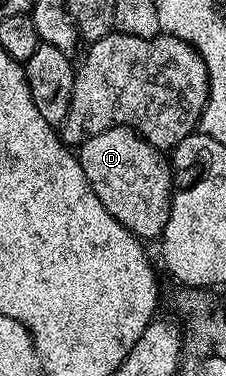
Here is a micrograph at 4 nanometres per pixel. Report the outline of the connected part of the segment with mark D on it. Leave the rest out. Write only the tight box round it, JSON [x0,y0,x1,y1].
[79,128,171,242]

